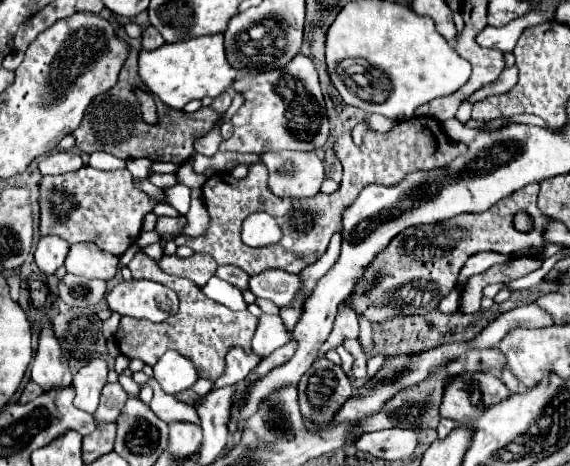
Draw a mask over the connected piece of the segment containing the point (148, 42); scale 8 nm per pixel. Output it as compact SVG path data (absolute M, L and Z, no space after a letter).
M147 26L147 28L143 28L143 34L141 34L141 44L143 44L143 48L151 48L151 50L155 50L155 48L159 48L159 46L163 46L165 44L165 40L163 40L163 36L153 28L153 26Z

